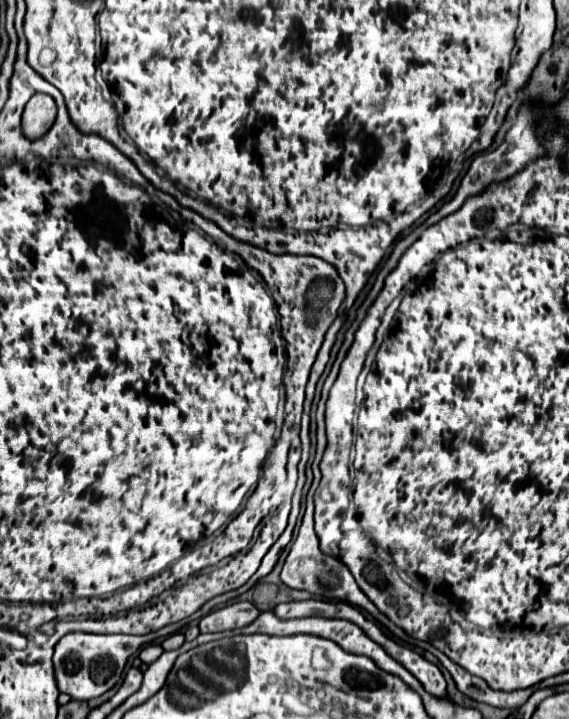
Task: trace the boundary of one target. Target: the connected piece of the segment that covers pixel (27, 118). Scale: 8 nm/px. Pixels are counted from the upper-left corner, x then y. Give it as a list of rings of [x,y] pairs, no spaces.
[[[33,94],[23,110],[23,134],[33,140],[49,130],[49,124],[55,120],[57,108],[55,100],[47,94]]]

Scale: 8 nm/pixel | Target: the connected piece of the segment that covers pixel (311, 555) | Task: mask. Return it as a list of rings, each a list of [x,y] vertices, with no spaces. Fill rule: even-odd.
[[[305,512],[303,516],[303,522],[299,526],[299,534],[291,546],[291,552],[283,564],[283,570],[281,570],[281,580],[283,584],[287,584],[289,588],[299,588],[299,590],[307,590],[311,594],[317,594],[321,598],[327,598],[327,600],[345,600],[353,606],[359,606],[363,610],[367,610],[375,620],[379,620],[383,626],[385,626],[385,614],[381,614],[377,610],[377,606],[359,590],[355,578],[351,576],[349,568],[335,556],[329,556],[325,552],[321,552],[319,548],[319,538],[313,530],[313,514],[311,512]]]

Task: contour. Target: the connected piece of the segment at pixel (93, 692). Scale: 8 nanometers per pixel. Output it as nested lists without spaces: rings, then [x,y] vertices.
[[[231,590],[225,592],[221,596],[215,596],[213,600],[209,600],[207,604],[203,604],[193,616],[189,616],[187,620],[183,620],[183,624],[179,622],[177,626],[169,626],[163,628],[159,632],[151,632],[147,636],[129,636],[129,634],[85,634],[85,632],[71,632],[65,634],[57,646],[55,646],[55,654],[53,654],[53,664],[55,664],[55,680],[57,680],[57,688],[65,694],[69,694],[73,700],[91,700],[97,698],[101,694],[105,694],[107,690],[111,690],[123,676],[123,668],[129,660],[129,656],[143,644],[155,642],[159,638],[163,638],[165,634],[189,624],[191,620],[197,620],[201,616],[205,616],[207,612],[211,612],[215,606],[229,602],[231,598],[235,598],[239,592]]]

